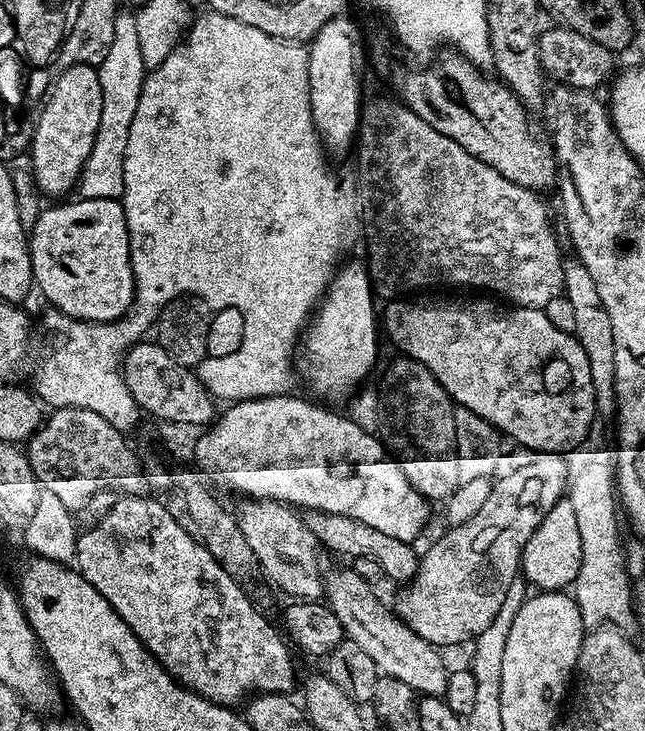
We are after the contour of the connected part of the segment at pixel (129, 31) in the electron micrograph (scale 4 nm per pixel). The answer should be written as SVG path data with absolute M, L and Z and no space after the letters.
M121 11L114 22L114 42L106 50L106 58L98 65L102 82L102 122L98 122L98 134L80 171L78 192L83 199L106 198L120 200L124 194L124 163L126 142L130 138L130 124L134 122L135 111L142 94L146 69L142 60L141 44L138 42L135 15Z

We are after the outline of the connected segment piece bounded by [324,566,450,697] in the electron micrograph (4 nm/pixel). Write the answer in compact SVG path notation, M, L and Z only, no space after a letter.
M350 566L336 568L324 576L324 596L333 614L342 622L345 637L353 640L374 662L377 673L381 676L398 678L406 682L420 696L443 697L447 690L449 666L444 665L441 649L436 645L418 638L410 626L400 621L395 611L390 610L376 597L377 589L367 584Z

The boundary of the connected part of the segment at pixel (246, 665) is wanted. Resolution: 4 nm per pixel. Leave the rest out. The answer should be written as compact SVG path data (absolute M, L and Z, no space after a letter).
M148 494L143 496L121 495L119 499L117 499L115 506L110 510L110 514L106 514L106 518L102 518L102 522L98 522L98 526L85 529L77 535L76 559L74 564L80 575L86 578L86 582L90 582L90 586L94 586L94 590L98 590L98 594L102 594L102 598L106 598L106 602L110 602L112 609L123 618L126 622L126 626L130 626L130 630L142 643L144 643L146 650L150 650L152 657L154 657L183 688L189 688L192 692L197 692L202 698L206 698L215 704L222 704L225 706L236 706L239 700L241 700L241 702L247 701L249 698L261 692L274 692L279 694L291 693L293 691L291 688L294 687L295 684L297 687L298 676L296 680L296 668L292 665L291 654L288 653L289 645L285 642L281 633L278 630L278 633L276 633L271 622L260 613L261 609L252 603L252 599L248 597L247 591L241 588L238 582L234 582L234 578L230 578L230 574L226 574L226 570L222 570L222 566L218 566L214 554L210 554L210 550L206 550L199 539L197 539L183 523L180 525L179 522L168 513L166 505L159 504L158 501L151 500L150 497L151 495Z

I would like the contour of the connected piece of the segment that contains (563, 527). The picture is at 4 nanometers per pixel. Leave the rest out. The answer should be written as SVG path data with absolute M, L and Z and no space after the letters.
M567 498L559 500L542 518L542 526L534 530L530 542L526 542L522 561L522 576L531 587L541 592L558 592L575 585L576 575L582 566L582 534L578 534L578 521L574 506Z

